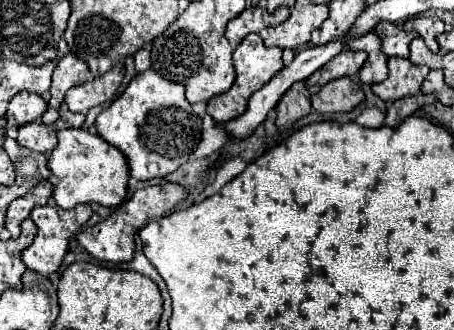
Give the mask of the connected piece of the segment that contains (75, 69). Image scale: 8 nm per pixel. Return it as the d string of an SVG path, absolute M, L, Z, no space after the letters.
M68 53L58 61L58 67L54 69L54 77L52 77L52 87L50 87L52 99L48 101L48 109L42 115L42 121L46 125L54 123L58 119L58 111L60 111L60 105L64 101L64 93L70 87L86 83L88 77L90 77L88 65L84 65L80 59L76 59L76 55Z

